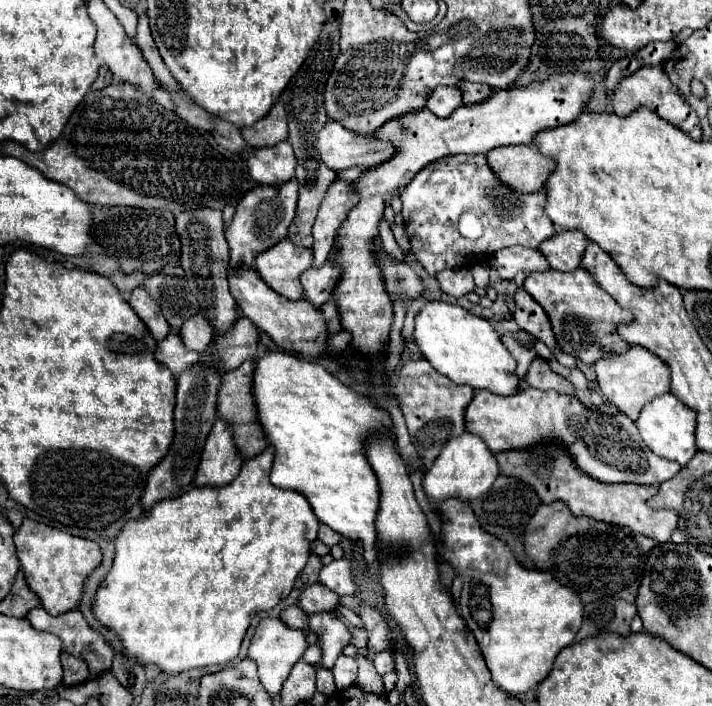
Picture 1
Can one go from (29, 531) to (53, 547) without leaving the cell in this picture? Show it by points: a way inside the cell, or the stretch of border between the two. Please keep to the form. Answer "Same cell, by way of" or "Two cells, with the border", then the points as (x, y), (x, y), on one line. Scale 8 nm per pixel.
Same cell, by way of (25, 532), (35, 542)

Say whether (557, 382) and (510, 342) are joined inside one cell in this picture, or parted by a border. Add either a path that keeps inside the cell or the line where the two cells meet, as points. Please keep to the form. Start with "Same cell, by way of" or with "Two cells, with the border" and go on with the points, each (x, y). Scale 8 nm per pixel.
Two cells, with the border (523, 381), (525, 375), (527, 375), (528, 373), (531, 363), (533, 363), (535, 359), (538, 359), (538, 357)

